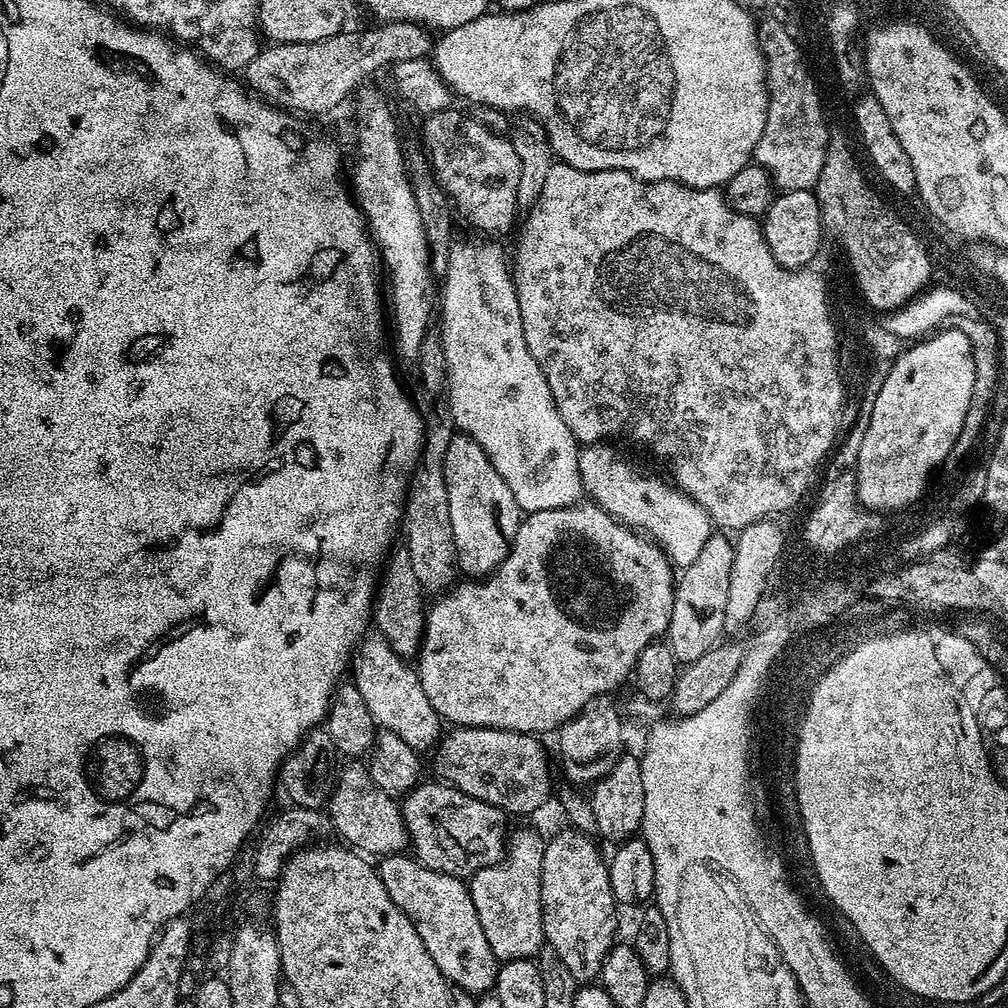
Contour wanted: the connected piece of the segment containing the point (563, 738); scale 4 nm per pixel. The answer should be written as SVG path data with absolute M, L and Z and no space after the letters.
M601 698L587 704L577 716L570 718L558 730L560 736L560 768L564 771L564 776L569 785L591 786L597 780L601 780L609 770L616 765L616 759L622 755L621 731L619 730L619 722L621 713L618 711L617 705L611 704L611 699Z

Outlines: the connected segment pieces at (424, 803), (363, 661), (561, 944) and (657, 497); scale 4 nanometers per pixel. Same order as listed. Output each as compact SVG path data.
M443 782L424 783L413 788L400 804L415 859L428 869L463 880L503 859L507 847L508 818L500 808L463 794Z
M368 634L361 640L352 658L350 672L356 675L356 689L358 694L362 694L372 721L383 731L402 738L402 742L406 742L406 746L415 749L417 753L424 754L424 751L427 753L435 749L442 735L442 721L434 706L430 706L430 698L426 698L422 690L419 671L415 667L410 668L408 664L405 657L394 654L384 636Z
M565 826L544 846L542 858L542 926L547 947L562 960L566 970L577 982L592 982L600 975L600 967L614 943L616 932L617 900L611 890L608 877L609 865L605 857L596 853L597 841L572 826Z
M607 443L590 444L580 449L580 477L587 499L609 512L615 520L649 538L664 551L665 556L677 569L683 570L698 558L702 546L714 534L712 519L673 486L667 479L647 476L622 457Z

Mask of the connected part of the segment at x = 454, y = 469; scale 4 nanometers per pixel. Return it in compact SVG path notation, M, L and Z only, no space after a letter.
M463 434L453 435L444 459L446 498L450 498L450 530L453 531L456 567L465 577L483 578L506 558L522 513L514 494L476 442Z

